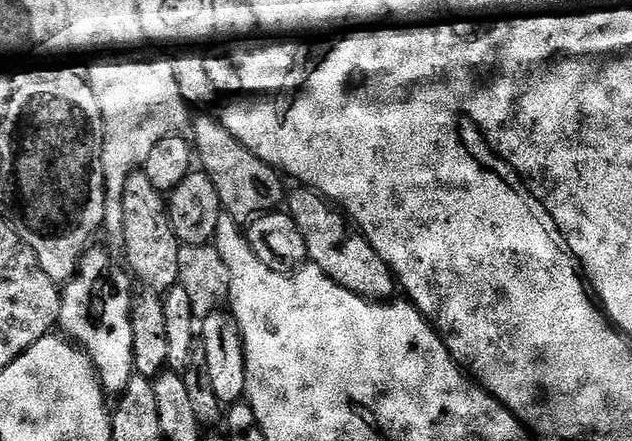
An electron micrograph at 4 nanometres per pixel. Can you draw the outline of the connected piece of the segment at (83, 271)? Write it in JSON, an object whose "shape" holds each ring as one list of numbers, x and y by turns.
{"shape":[[97,249,86,252,85,258,82,259,82,266,78,268,78,274,61,288,62,304,60,305,57,326,69,342,85,351,98,373,99,384,107,396,114,397,115,395,118,397,128,389,130,378,135,374,132,317,130,316,130,310,134,307,134,299,126,292,125,285,116,276,110,275,106,279,106,274,109,271,110,255,108,252,97,251]]}

